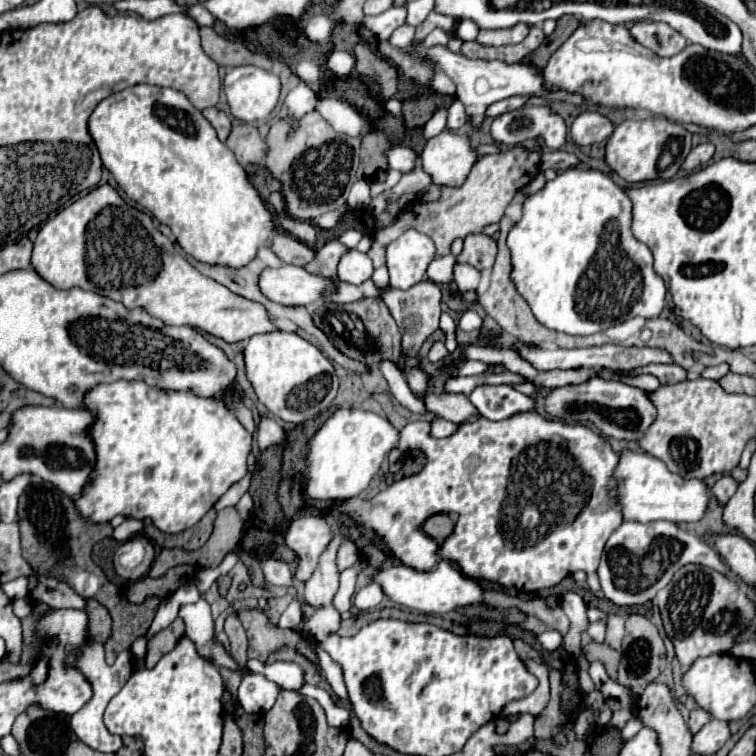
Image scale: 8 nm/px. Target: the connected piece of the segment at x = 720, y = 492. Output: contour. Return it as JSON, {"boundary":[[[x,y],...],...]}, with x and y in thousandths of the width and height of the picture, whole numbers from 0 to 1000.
{"boundary":[[[954,630],[938,651],[951,664],[951,669],[959,669],[964,664],[964,659],[972,653],[972,648],[975,648],[975,638],[967,630]]]}

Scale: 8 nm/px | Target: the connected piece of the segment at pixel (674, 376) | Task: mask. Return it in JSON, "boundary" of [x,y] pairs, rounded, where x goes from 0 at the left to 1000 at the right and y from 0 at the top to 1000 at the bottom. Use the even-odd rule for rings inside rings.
{"boundary":[[[858,481],[837,489],[837,495],[864,495],[874,508],[896,508],[909,500],[909,489],[896,481]]]}

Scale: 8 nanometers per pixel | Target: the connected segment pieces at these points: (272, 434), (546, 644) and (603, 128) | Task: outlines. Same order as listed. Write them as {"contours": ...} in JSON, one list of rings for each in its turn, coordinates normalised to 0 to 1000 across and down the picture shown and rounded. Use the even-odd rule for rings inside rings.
{"contours":[[[[345,550],[340,561],[340,593],[348,598],[358,587],[377,587],[377,569],[364,553]]],[[[721,833],[710,841],[710,847],[716,849],[718,860],[724,862],[731,862],[731,860],[739,860],[745,854],[745,839],[737,836],[737,833]]],[[[771,148],[755,164],[755,183],[763,193],[776,193],[787,188],[798,188],[808,180],[811,164],[795,153],[792,148]]]]}

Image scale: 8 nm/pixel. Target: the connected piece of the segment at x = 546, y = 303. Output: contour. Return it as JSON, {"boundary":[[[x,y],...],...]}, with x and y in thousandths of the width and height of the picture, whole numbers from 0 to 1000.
{"boundary":[[[753,222],[692,267],[692,288],[676,302],[671,325],[679,341],[679,373],[697,397],[708,421],[724,434],[747,442],[787,442],[816,423],[837,418],[866,421],[880,407],[880,376],[864,357],[864,336],[856,323],[835,310],[835,265],[798,228]]]}

